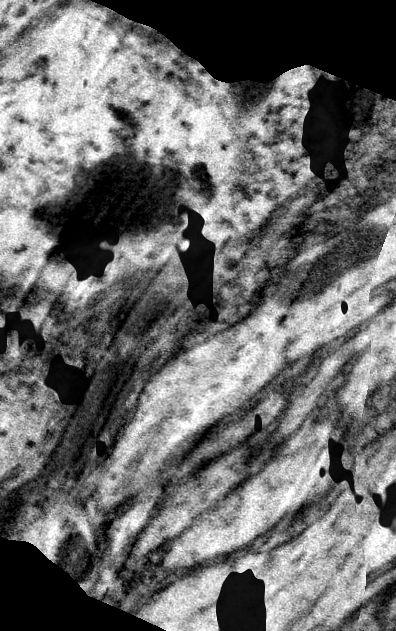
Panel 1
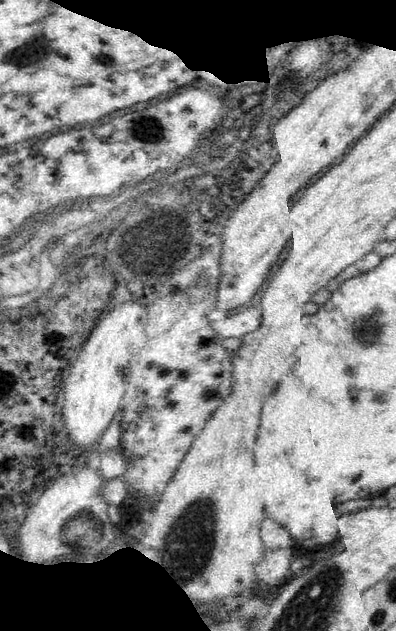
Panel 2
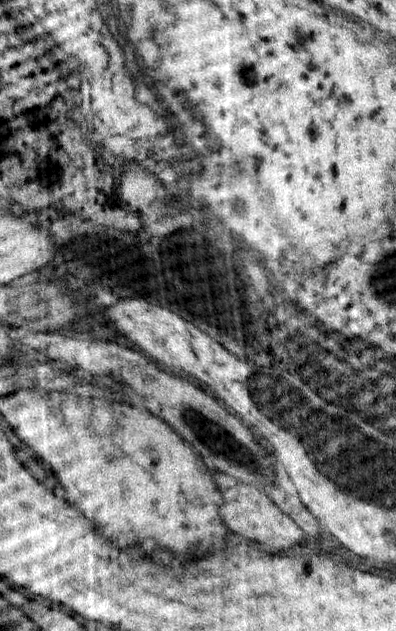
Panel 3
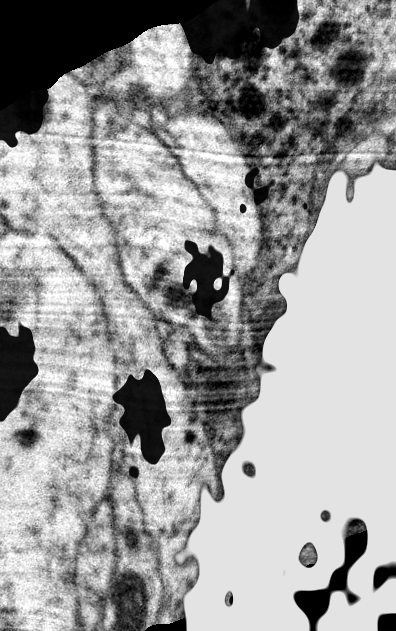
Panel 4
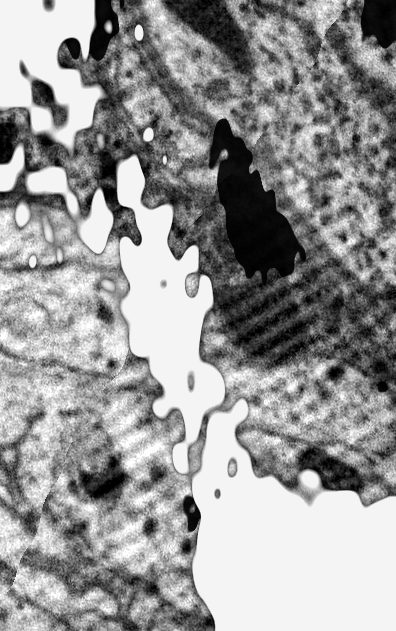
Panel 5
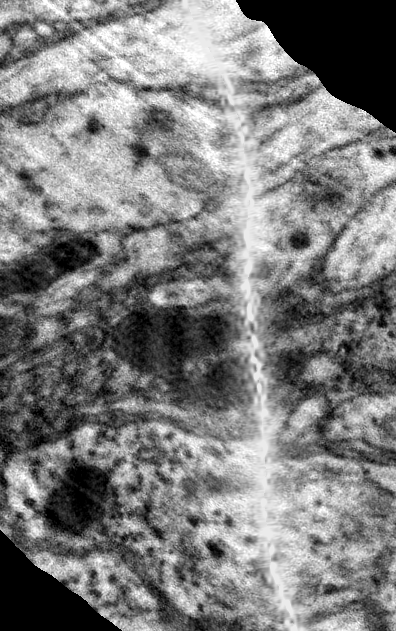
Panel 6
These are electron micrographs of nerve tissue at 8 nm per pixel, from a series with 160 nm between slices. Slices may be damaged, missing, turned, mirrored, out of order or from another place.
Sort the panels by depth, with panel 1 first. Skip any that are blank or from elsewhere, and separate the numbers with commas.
1, 3, 6, 5, 4, 2

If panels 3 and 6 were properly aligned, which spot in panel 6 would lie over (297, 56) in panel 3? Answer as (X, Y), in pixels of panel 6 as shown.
(300, 564)

